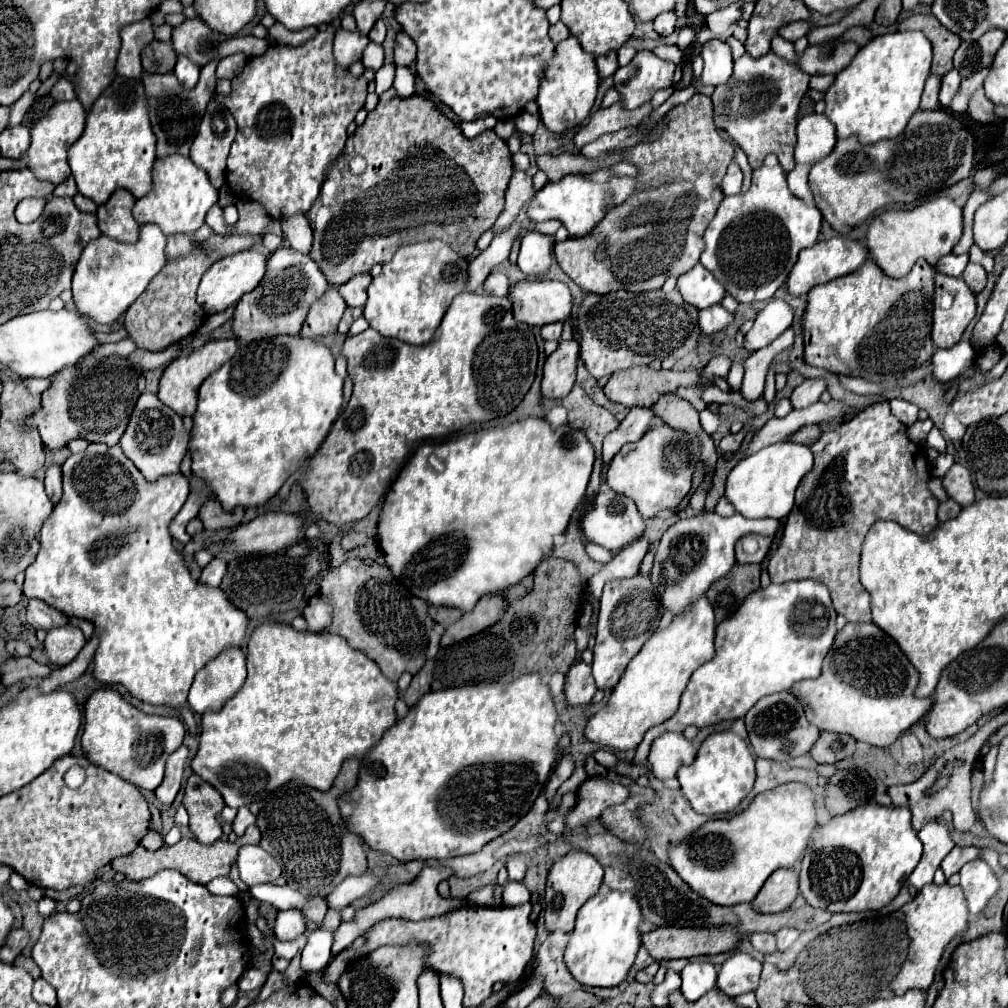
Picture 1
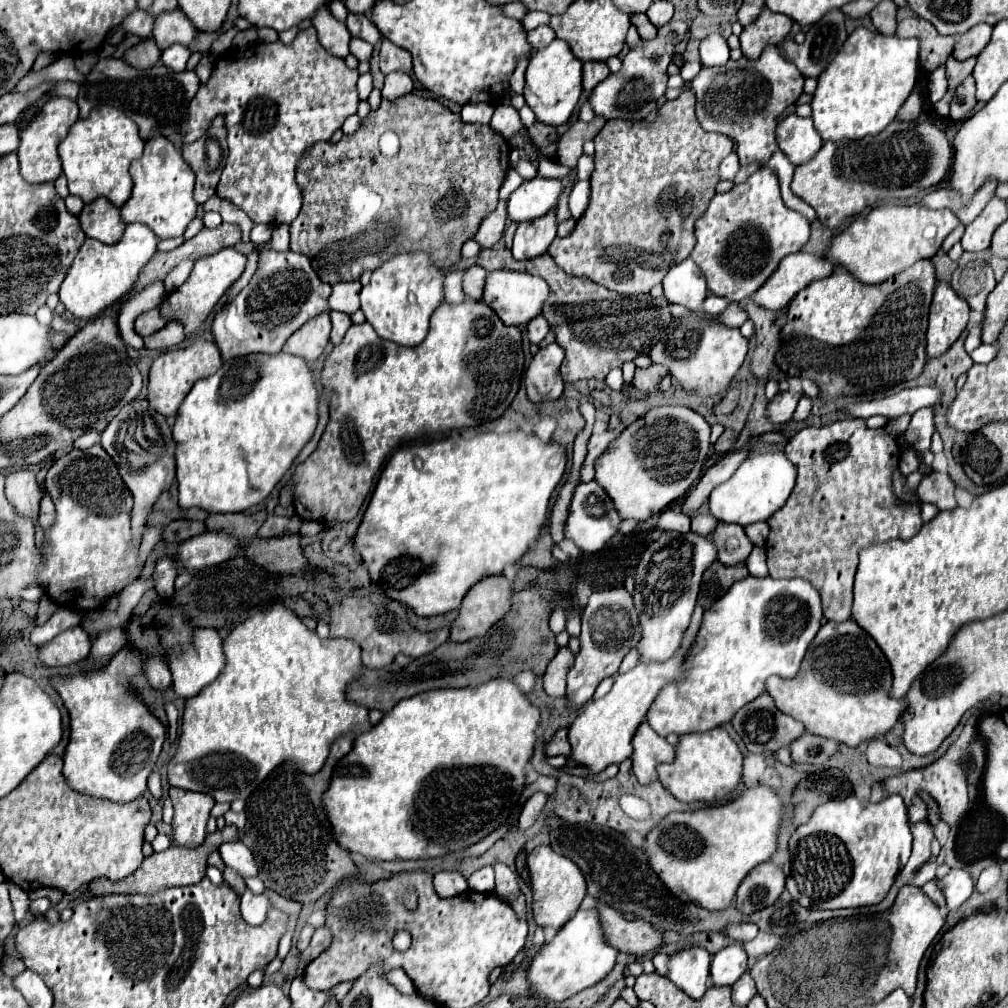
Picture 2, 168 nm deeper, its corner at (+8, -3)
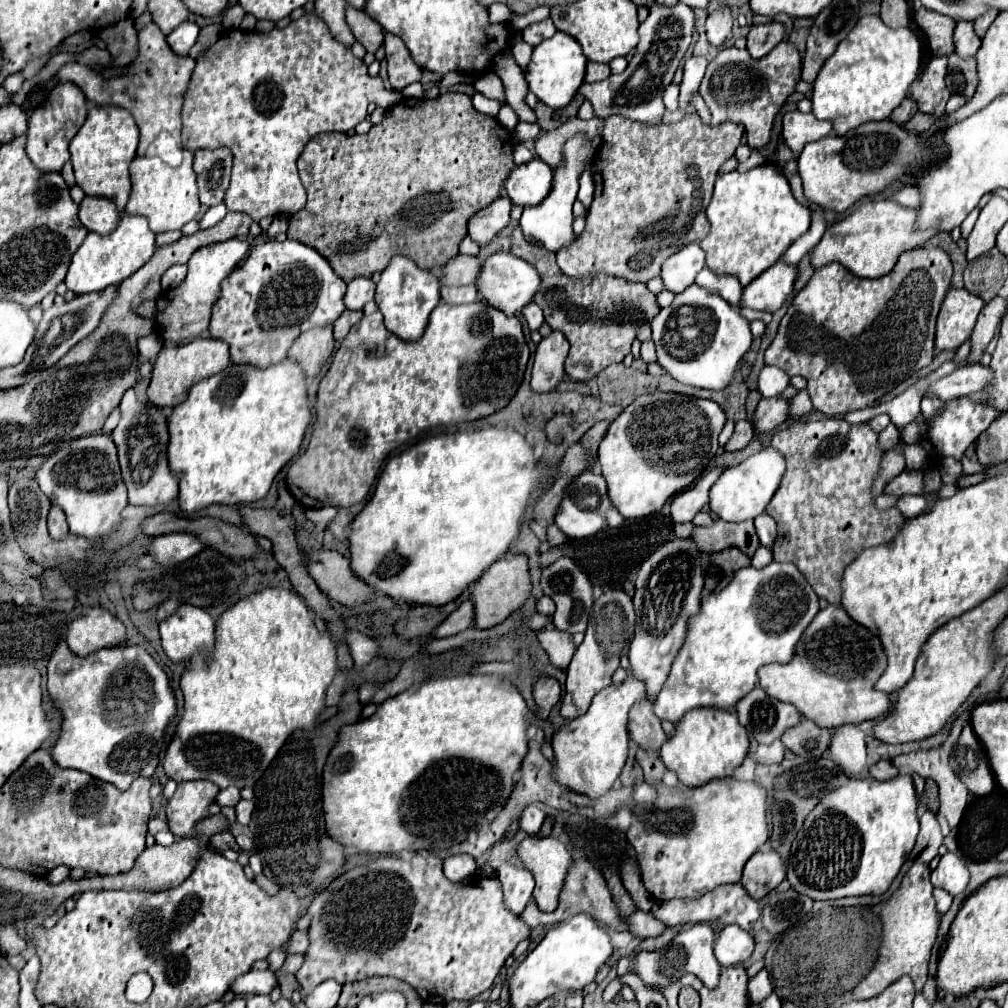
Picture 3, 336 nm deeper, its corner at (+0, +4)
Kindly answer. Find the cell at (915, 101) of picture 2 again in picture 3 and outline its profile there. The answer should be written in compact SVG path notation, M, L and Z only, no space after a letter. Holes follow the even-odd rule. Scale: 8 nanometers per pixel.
M906 98L898 108L896 108L896 112L892 112L892 116L890 116L890 120L894 120L894 122L898 122L898 124L906 124L914 114L918 112L918 106L916 106L916 102L912 100L912 98Z

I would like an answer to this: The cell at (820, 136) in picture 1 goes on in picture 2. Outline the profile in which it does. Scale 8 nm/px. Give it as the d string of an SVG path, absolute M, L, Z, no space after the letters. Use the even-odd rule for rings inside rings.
M788 115L776 127L776 141L792 165L800 165L814 157L822 147L822 137L814 129L810 117Z

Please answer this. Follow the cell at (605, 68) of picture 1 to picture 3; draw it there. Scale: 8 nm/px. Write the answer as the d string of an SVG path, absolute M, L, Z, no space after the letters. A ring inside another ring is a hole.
M588 62L586 68L586 82L600 82L610 76L610 66L600 64L600 62Z

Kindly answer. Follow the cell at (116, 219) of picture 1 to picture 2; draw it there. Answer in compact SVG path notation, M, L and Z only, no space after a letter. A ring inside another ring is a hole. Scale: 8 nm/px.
M98 197L84 205L78 219L86 237L98 239L102 243L116 243L126 227L120 219L120 209L114 207L106 197Z

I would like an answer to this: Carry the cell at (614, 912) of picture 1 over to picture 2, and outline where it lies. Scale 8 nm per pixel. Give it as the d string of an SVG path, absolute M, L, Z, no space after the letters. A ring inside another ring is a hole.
M578 909L574 917L570 917L570 921L558 929L556 937L550 943L544 943L542 949L532 957L526 971L530 993L532 997L562 1003L604 979L616 965L616 955L618 951L604 941L596 909Z

